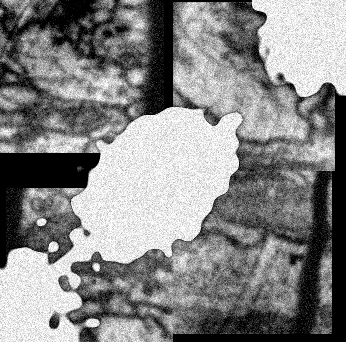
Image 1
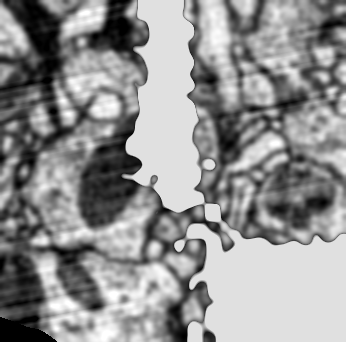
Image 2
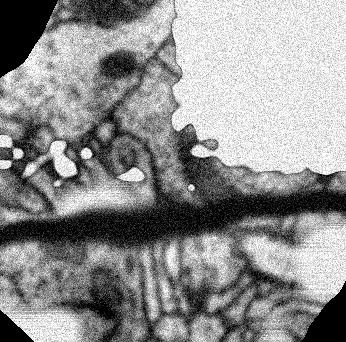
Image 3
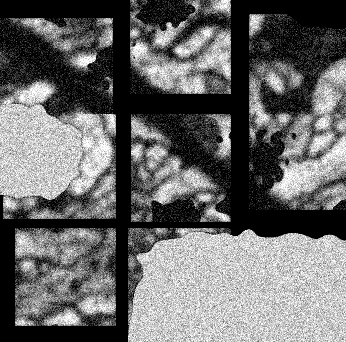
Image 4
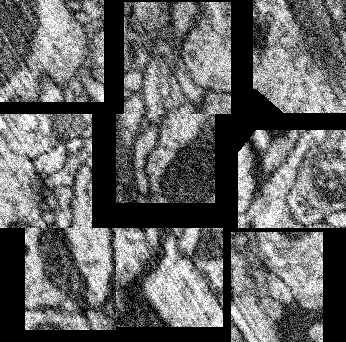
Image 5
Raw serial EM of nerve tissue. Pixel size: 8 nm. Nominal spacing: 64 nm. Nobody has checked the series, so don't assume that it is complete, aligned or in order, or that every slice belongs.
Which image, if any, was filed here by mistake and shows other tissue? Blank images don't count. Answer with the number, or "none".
1

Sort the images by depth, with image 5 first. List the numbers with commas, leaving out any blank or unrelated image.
5, 4, 2, 3

